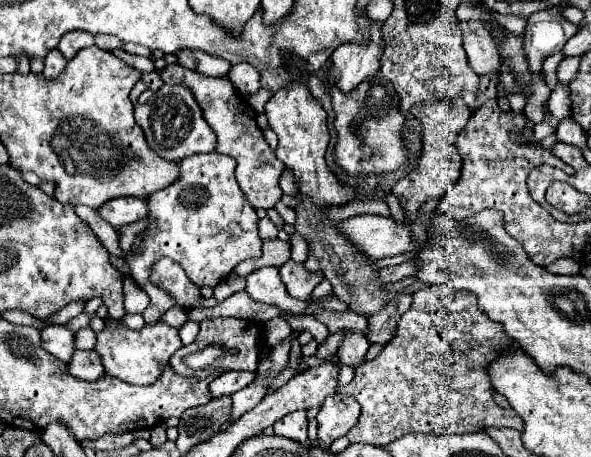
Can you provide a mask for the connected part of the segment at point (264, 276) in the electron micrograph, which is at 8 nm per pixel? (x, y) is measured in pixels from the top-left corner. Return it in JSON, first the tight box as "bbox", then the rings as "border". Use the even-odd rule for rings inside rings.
{"bbox":[246,267,308,313],"border":[[[262,267],[246,277],[246,293],[262,303],[276,305],[290,313],[302,313],[308,307],[308,301],[292,299],[280,279],[276,267]]]}

